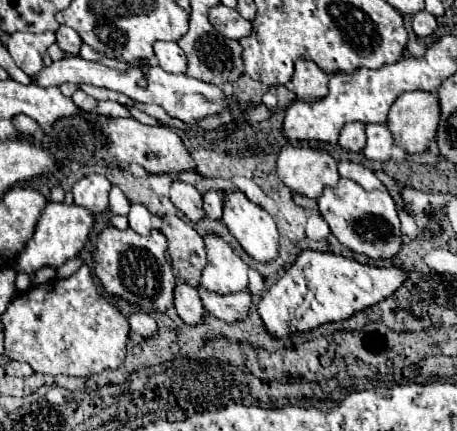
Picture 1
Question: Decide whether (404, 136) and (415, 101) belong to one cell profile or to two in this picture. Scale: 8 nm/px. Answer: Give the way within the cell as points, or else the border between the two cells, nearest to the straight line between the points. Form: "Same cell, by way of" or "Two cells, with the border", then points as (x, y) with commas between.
Same cell, by way of (420, 122)

